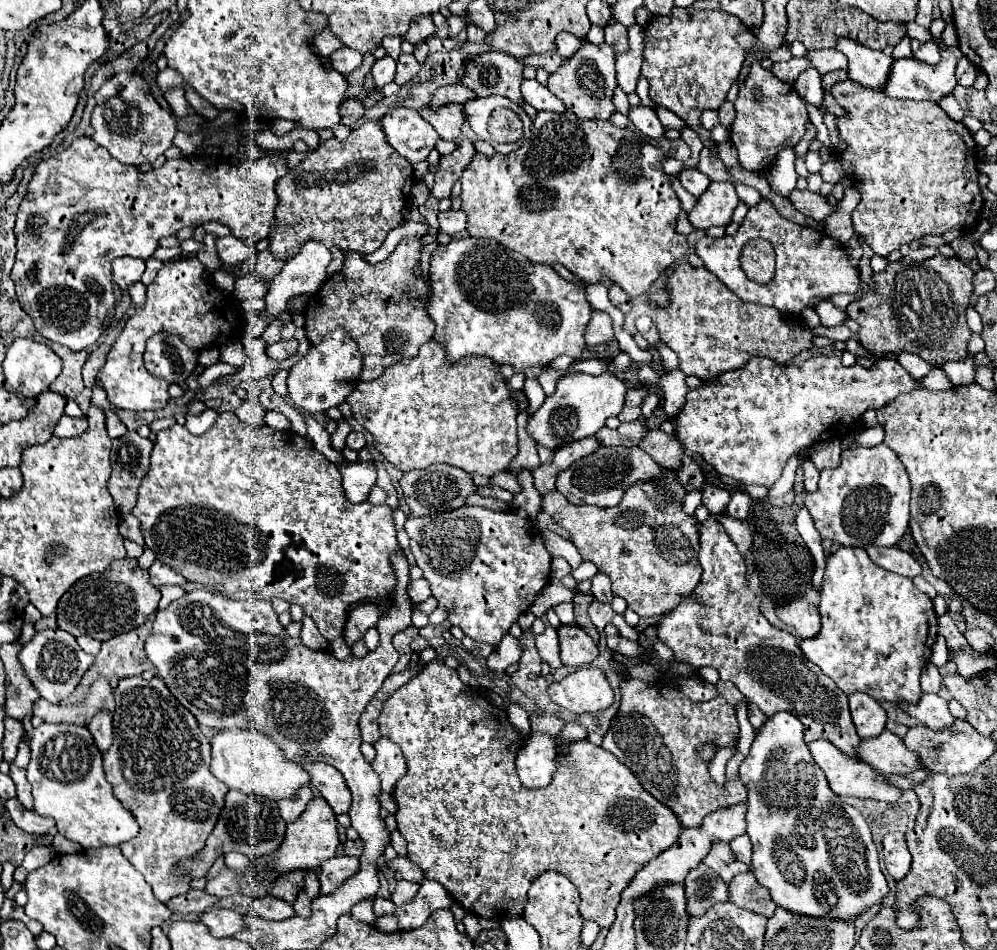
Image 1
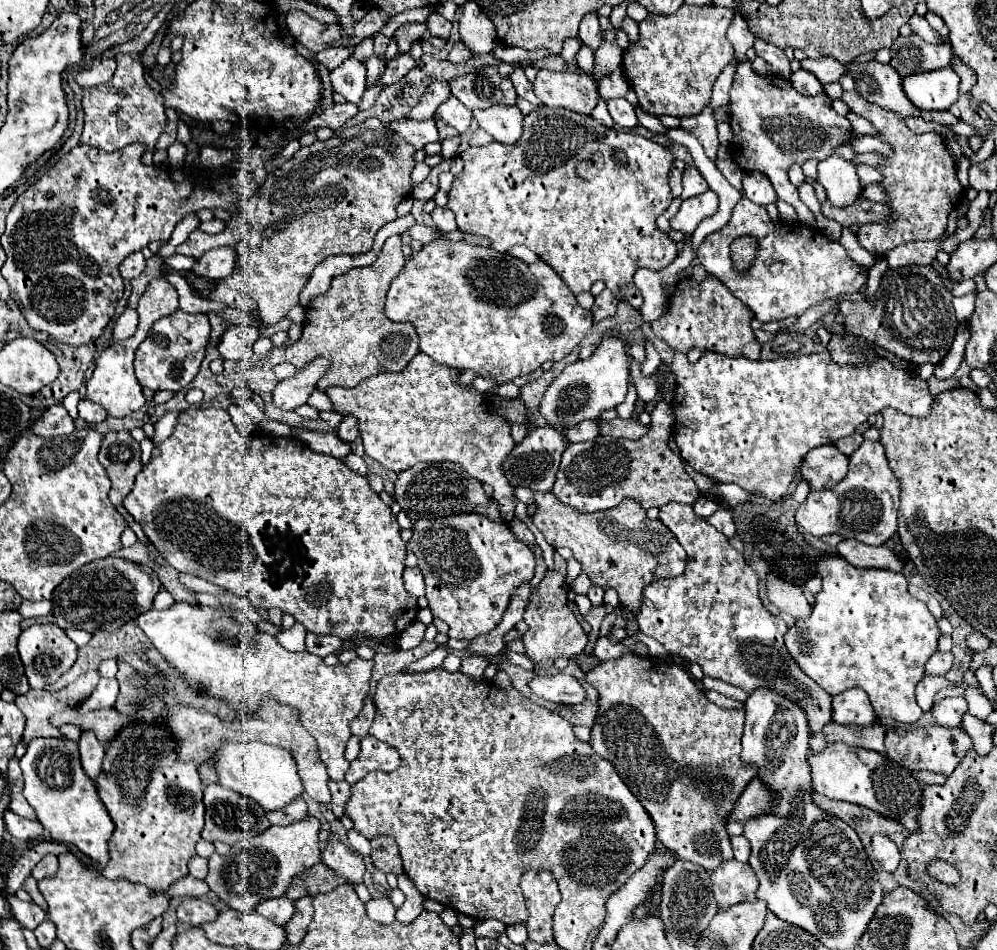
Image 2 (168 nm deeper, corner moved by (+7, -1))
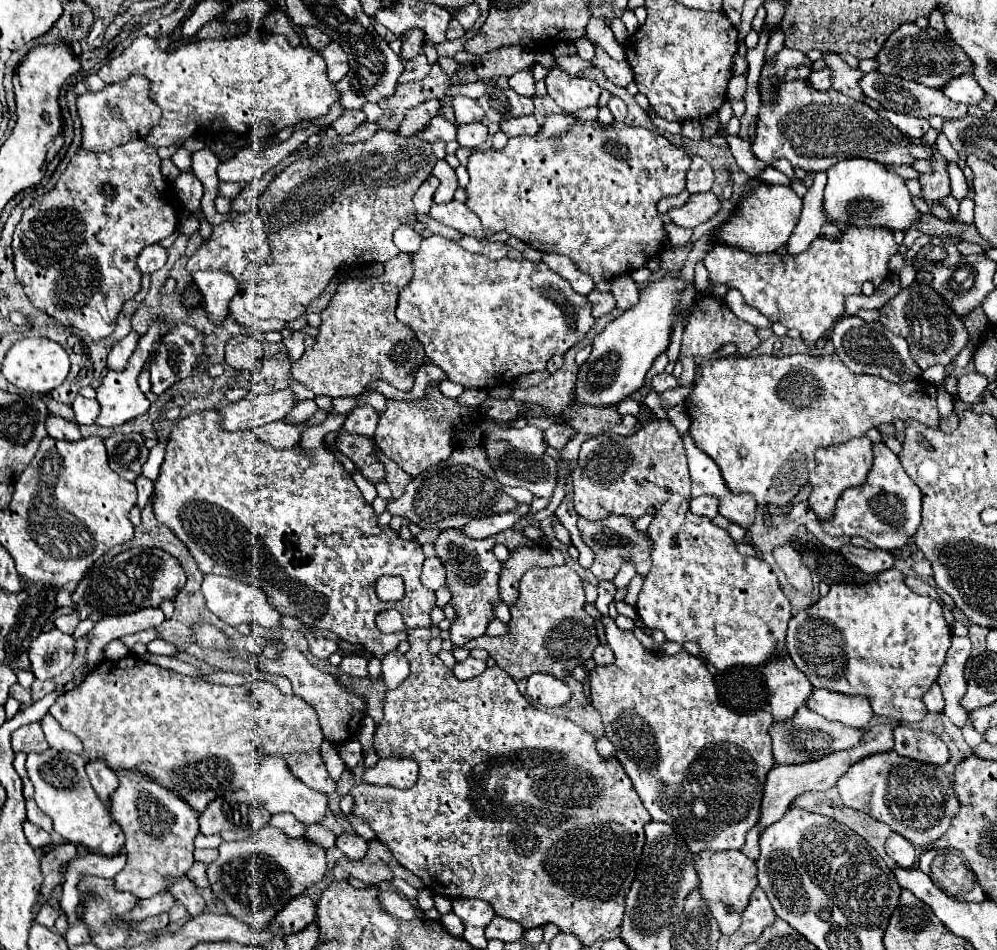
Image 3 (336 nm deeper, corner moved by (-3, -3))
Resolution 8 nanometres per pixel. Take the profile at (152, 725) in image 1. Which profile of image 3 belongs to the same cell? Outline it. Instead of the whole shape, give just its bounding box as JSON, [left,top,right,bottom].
[110,771,200,899]

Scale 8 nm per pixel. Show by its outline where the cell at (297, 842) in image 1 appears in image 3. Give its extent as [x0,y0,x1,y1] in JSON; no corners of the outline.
[208,825,326,931]

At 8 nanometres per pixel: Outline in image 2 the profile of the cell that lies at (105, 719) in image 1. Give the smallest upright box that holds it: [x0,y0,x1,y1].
[80,733,104,779]

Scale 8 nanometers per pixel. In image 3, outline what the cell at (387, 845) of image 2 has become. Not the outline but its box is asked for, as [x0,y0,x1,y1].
[332,841,424,889]

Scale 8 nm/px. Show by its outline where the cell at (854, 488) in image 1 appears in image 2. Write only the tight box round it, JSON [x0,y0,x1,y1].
[796,441,900,545]

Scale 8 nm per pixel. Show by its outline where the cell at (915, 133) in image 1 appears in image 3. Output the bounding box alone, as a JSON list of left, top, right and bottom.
[918,143,954,221]

